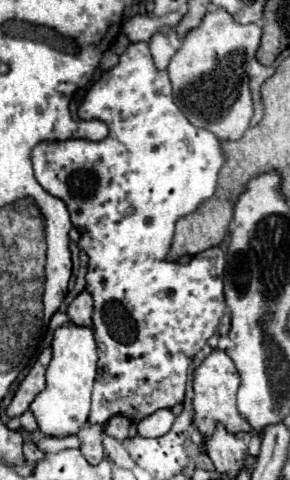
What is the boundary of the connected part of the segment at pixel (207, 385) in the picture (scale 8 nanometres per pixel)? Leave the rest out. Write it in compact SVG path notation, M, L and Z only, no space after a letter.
M214 350L200 368L194 372L194 422L202 436L210 436L216 422L222 422L228 432L248 432L250 434L250 452L258 456L260 452L260 432L254 430L246 418L240 416L236 408L236 392L240 386L240 374L232 362L232 358L224 350Z

